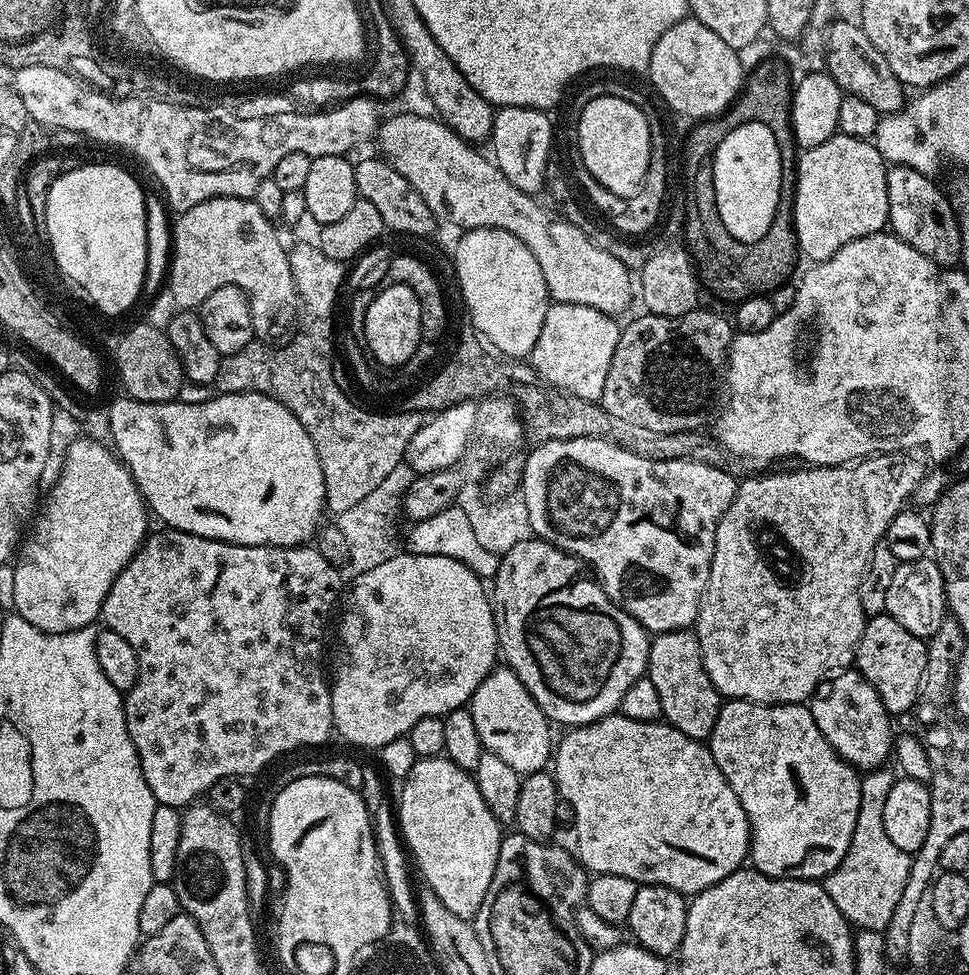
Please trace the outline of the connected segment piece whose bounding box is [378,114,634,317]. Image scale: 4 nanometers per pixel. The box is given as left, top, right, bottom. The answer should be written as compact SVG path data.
M412 114L401 116L389 116L381 123L378 129L378 141L380 140L379 155L388 161L388 164L418 194L422 194L422 202L430 206L437 221L453 224L459 230L471 230L473 228L497 228L506 230L518 238L538 258L538 266L542 266L542 278L546 278L548 295L557 304L577 304L578 306L590 306L594 310L615 317L628 303L634 300L634 276L626 266L612 256L607 247L599 248L590 237L584 233L585 229L578 225L572 225L564 216L552 215L534 203L534 195L531 192L518 190L506 174L487 155L479 152L479 147L473 146L464 140L454 129L449 128L443 120L433 117L415 117Z

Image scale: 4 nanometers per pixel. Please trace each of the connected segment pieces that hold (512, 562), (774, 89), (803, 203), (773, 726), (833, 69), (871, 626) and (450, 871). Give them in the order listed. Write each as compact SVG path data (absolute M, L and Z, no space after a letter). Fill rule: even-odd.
M531 538L520 541L509 552L500 556L500 565L497 574L490 584L490 599L492 602L492 613L496 615L496 639L499 651L506 659L507 667L518 674L518 678L530 690L534 702L544 715L548 717L553 725L564 724L563 726L579 726L581 724L592 724L595 720L601 720L613 715L619 709L622 697L626 695L626 690L634 686L641 676L648 671L648 645L650 643L649 633L644 631L642 625L628 613L625 608L619 608L613 600L608 597L606 590L590 571L587 564L577 556L572 556L568 552L563 552L552 544L547 544L545 540Z
M764 60L756 69L747 73L741 87L740 95L724 109L719 116L709 116L693 123L692 131L686 136L688 156L696 162L704 162L717 151L726 134L746 122L762 122L771 124L774 138L780 137L780 128L784 132L792 132L792 93L794 91L794 75L784 60Z
M834 135L822 146L803 149L796 162L796 242L801 253L809 256L809 261L828 260L842 246L858 238L866 238L875 232L885 231L888 224L888 177L889 165L882 158L871 139L850 138Z
M733 700L721 703L720 713L714 722L714 730L707 741L712 751L714 762L718 762L718 770L730 782L730 790L738 794L738 802L742 802L742 810L746 810L748 828L752 831L750 841L750 864L756 871L766 874L775 880L815 880L823 881L846 858L846 850L850 850L850 838L854 838L854 822L858 822L858 806L862 802L860 782L861 773L847 764L842 757L826 742L822 730L818 730L818 722L814 722L811 707L804 704L758 704L754 700Z
M843 18L833 20L826 41L826 71L838 82L841 92L862 98L862 102L874 106L881 114L898 112L906 103L905 85L900 83L894 70L886 66L886 58L874 50L874 42L866 38L859 23L852 21L851 24Z
M885 614L871 617L865 623L862 638L856 647L854 668L866 682L870 682L870 686L874 686L884 709L889 714L896 714L908 712L912 707L913 711L917 707L922 696L927 661L927 643L921 637L910 634L906 626L894 622L892 616Z
M421 756L408 776L403 777L398 800L398 831L410 853L411 859L420 867L424 875L423 883L432 888L434 894L442 900L451 913L463 920L471 921L490 890L494 878L494 866L498 862L502 825L490 814L482 794L478 794L475 775L450 762L448 757Z

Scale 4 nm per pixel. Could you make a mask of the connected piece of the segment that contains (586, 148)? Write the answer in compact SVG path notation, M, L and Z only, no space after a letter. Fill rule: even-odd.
M602 96L596 97L584 107L579 109L580 121L576 124L576 144L580 147L579 163L586 166L586 170L590 170L590 174L594 174L594 178L598 178L598 182L602 182L602 186L606 186L606 190L610 190L610 194L618 194L625 198L636 194L639 187L642 186L643 178L648 173L648 163L650 162L651 146L650 146L650 126L648 125L649 117L645 116L643 107L632 105L622 98Z

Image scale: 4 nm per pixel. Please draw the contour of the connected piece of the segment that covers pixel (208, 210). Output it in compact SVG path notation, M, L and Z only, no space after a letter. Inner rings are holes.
M223 196L222 198L210 198L206 202L198 202L198 206L194 206L190 210L179 213L177 222L174 224L172 233L172 250L170 253L170 267L166 277L166 288L173 292L174 299L179 309L199 309L202 302L206 302L206 298L210 298L210 294L214 294L214 290L218 290L218 286L238 286L246 295L250 302L250 314L254 318L254 337L259 343L270 344L273 346L283 346L296 335L296 326L300 315L300 296L296 293L294 286L294 274L290 274L290 262L288 261L288 248L286 244L280 241L280 236L276 233L273 221L260 209L255 199L243 200L242 198L230 198Z

